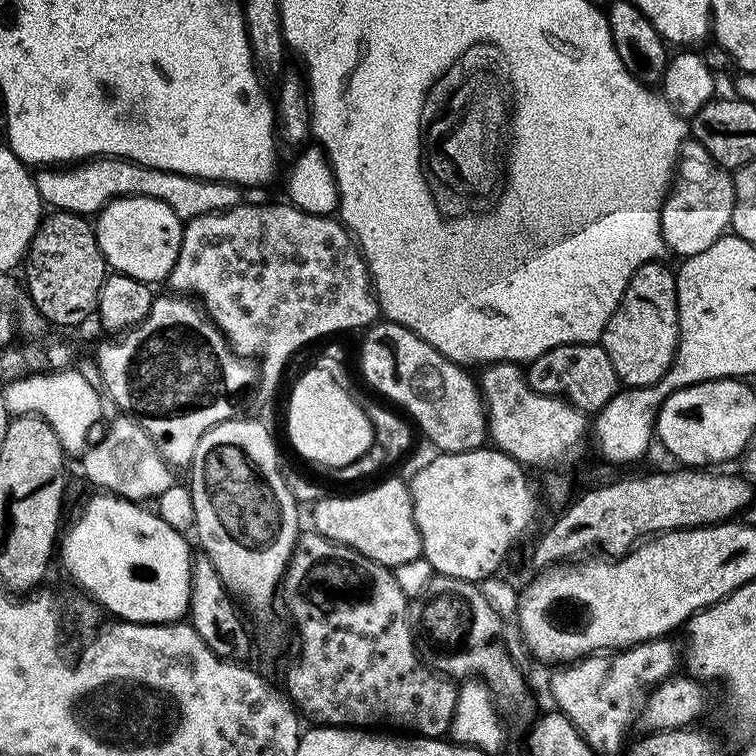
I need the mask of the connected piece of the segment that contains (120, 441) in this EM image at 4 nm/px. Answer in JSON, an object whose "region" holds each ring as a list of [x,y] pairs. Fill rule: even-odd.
{"region":[[[120,414],[107,426],[100,442],[95,441],[82,456],[84,476],[93,484],[93,489],[111,492],[124,500],[148,502],[174,483],[174,476],[168,473],[169,465],[162,459],[156,444],[132,417]]]}

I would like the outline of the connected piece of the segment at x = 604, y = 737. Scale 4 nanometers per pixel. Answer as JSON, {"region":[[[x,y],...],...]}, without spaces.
{"region":[[[661,638],[658,640],[647,640],[641,644],[636,644],[632,648],[621,648],[611,654],[589,654],[581,656],[578,660],[555,669],[552,676],[552,700],[555,707],[586,738],[586,742],[592,747],[593,753],[616,752],[625,747],[624,739],[628,736],[628,731],[632,728],[632,723],[637,723],[641,715],[644,702],[648,698],[648,693],[663,684],[666,680],[671,680],[677,675],[676,663],[681,663],[682,656],[676,653],[676,648],[671,644],[671,639]]]}

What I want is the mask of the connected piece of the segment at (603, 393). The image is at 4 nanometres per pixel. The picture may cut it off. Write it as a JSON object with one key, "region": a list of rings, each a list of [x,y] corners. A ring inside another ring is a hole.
{"region":[[[603,343],[563,344],[546,350],[527,365],[528,384],[543,396],[559,396],[585,414],[596,414],[604,408],[621,387],[614,366],[606,354]]]}

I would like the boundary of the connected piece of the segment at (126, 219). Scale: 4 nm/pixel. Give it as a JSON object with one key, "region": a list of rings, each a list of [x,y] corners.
{"region":[[[123,196],[111,200],[95,217],[94,227],[104,263],[113,273],[145,282],[167,281],[178,258],[184,224],[166,202],[145,196]]]}

